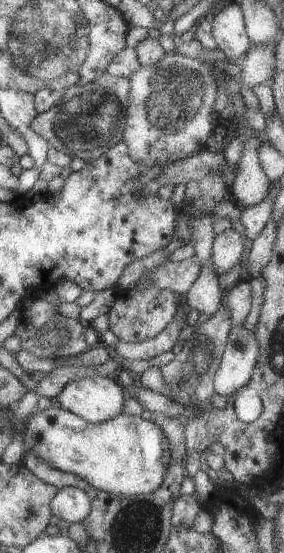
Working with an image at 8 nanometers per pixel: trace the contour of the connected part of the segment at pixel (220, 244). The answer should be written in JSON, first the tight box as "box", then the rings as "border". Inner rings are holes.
{"box":[213,229,247,275],"border":[[[228,229],[223,233],[216,234],[213,248],[213,261],[215,273],[223,275],[229,269],[233,269],[246,252],[245,244],[247,239],[245,235],[237,233],[235,229]]]}

